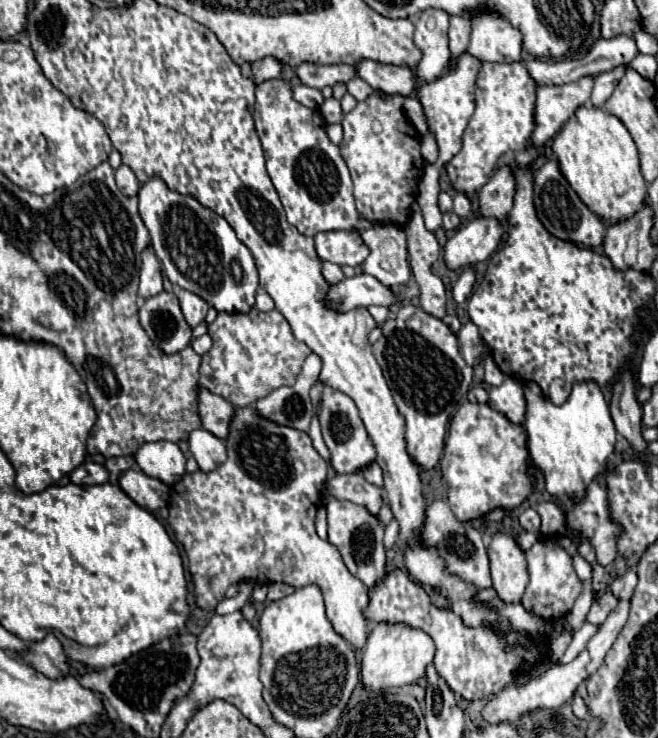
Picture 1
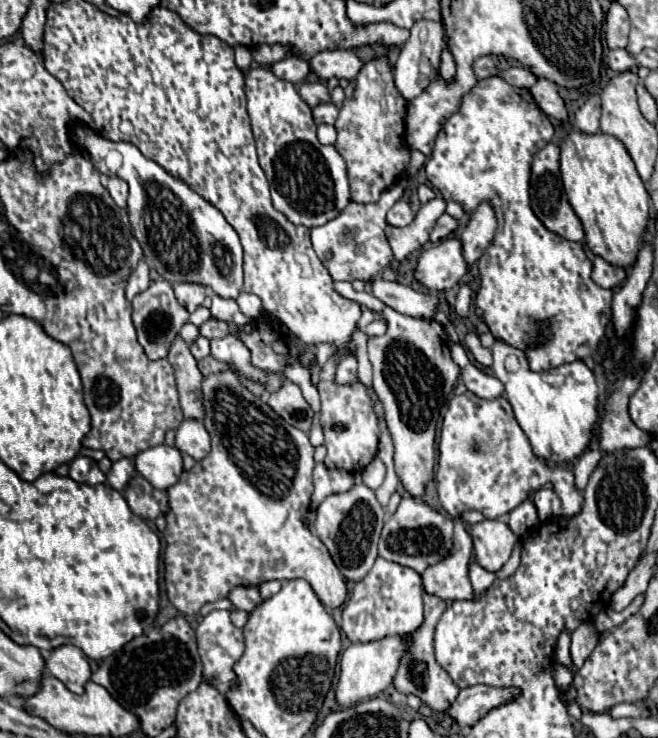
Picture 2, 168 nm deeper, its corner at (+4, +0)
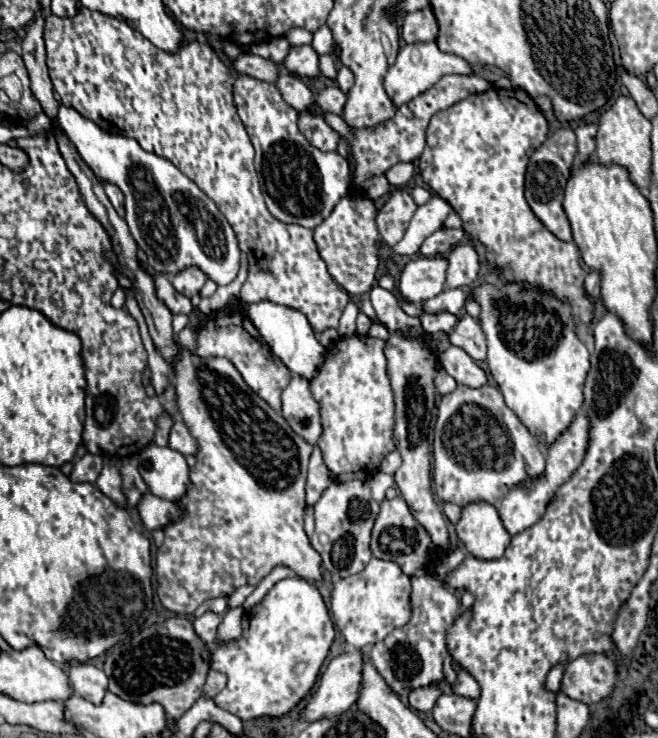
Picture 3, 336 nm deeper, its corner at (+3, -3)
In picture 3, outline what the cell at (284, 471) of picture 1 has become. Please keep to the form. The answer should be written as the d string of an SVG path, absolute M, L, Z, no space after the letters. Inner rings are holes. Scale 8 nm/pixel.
M180 347L172 363L170 383L176 393L178 413L198 441L198 453L196 465L190 469L192 487L180 499L186 515L164 529L164 543L156 555L156 593L164 609L190 615L206 599L228 597L246 583L258 585L276 565L290 567L302 579L318 581L322 577L320 555L312 549L302 527L306 507L304 483L312 445L300 439L286 419L272 411L272 407L244 383L242 375L228 359L198 357L186 347Z

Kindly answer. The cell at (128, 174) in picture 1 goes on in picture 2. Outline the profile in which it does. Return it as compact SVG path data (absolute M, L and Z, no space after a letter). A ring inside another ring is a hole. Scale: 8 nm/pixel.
M111 176L111 178L109 178L109 184L107 184L107 190L111 192L113 200L115 200L121 208L125 208L125 206L127 206L129 186L127 186L127 182L125 182L125 180L121 180L121 178L117 178L117 176Z

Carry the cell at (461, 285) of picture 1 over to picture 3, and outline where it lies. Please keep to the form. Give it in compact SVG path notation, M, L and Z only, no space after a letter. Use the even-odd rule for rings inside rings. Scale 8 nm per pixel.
M462 315L458 325L454 327L454 333L450 335L452 345L464 349L472 359L482 361L486 359L486 339L476 319L470 315Z

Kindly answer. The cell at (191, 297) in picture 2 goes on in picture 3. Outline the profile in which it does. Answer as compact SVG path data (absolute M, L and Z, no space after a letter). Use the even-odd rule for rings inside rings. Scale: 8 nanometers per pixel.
M186 267L186 269L182 269L182 271L178 271L178 273L174 275L172 285L174 285L176 291L180 291L182 295L192 297L192 295L200 293L204 281L206 281L206 275L204 275L198 267Z

